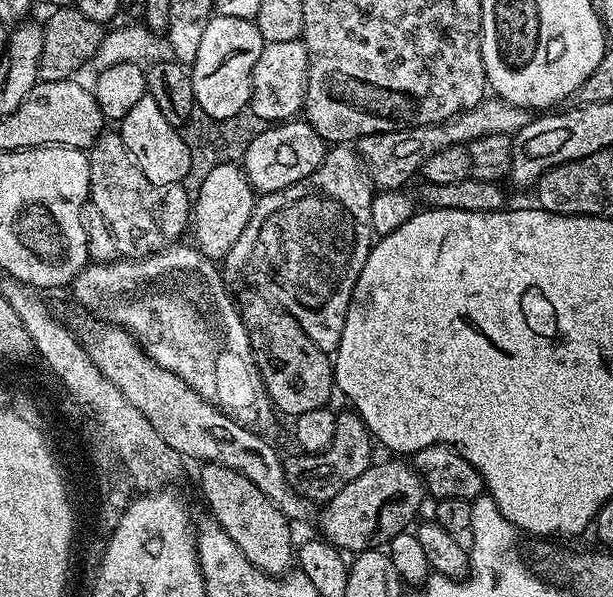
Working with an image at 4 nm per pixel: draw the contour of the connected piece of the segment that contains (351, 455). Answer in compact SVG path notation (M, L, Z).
M356 412L350 414L339 413L335 424L335 435L326 449L318 453L297 452L291 458L285 459L286 479L296 493L304 495L309 502L325 504L336 496L360 472L364 472L372 465L370 458L370 446L372 447L372 435L370 429L362 422L362 417Z

